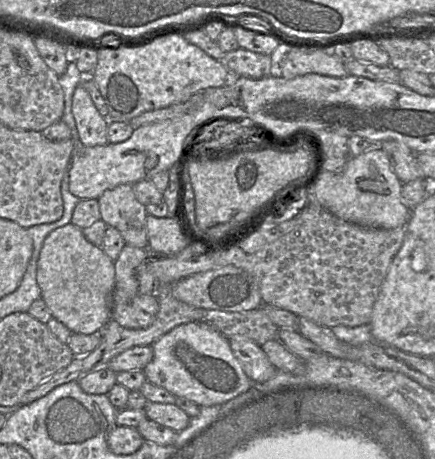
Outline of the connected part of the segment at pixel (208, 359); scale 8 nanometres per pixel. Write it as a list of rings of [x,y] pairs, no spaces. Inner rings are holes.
[[[204,321],[179,325],[152,344],[153,359],[143,369],[149,383],[200,407],[224,404],[251,388],[251,380],[234,356],[229,340]]]

